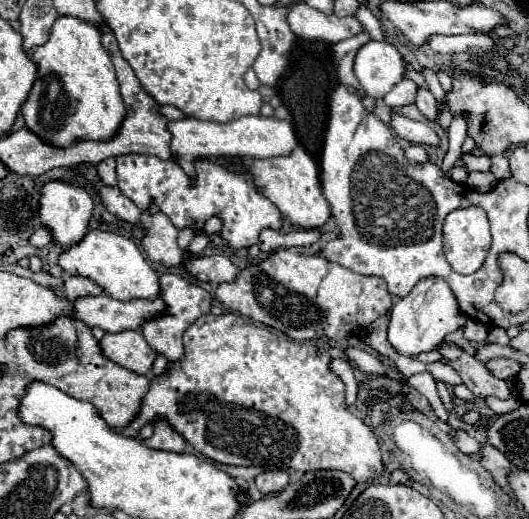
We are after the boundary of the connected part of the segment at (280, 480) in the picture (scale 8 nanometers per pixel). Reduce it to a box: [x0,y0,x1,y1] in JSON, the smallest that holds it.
[256,471,290,495]

